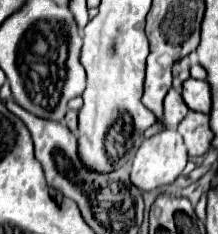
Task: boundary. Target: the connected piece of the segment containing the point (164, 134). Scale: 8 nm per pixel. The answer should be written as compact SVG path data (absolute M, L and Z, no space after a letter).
M166 128L142 142L138 148L130 180L140 190L154 190L172 184L188 162L186 146L174 128Z

